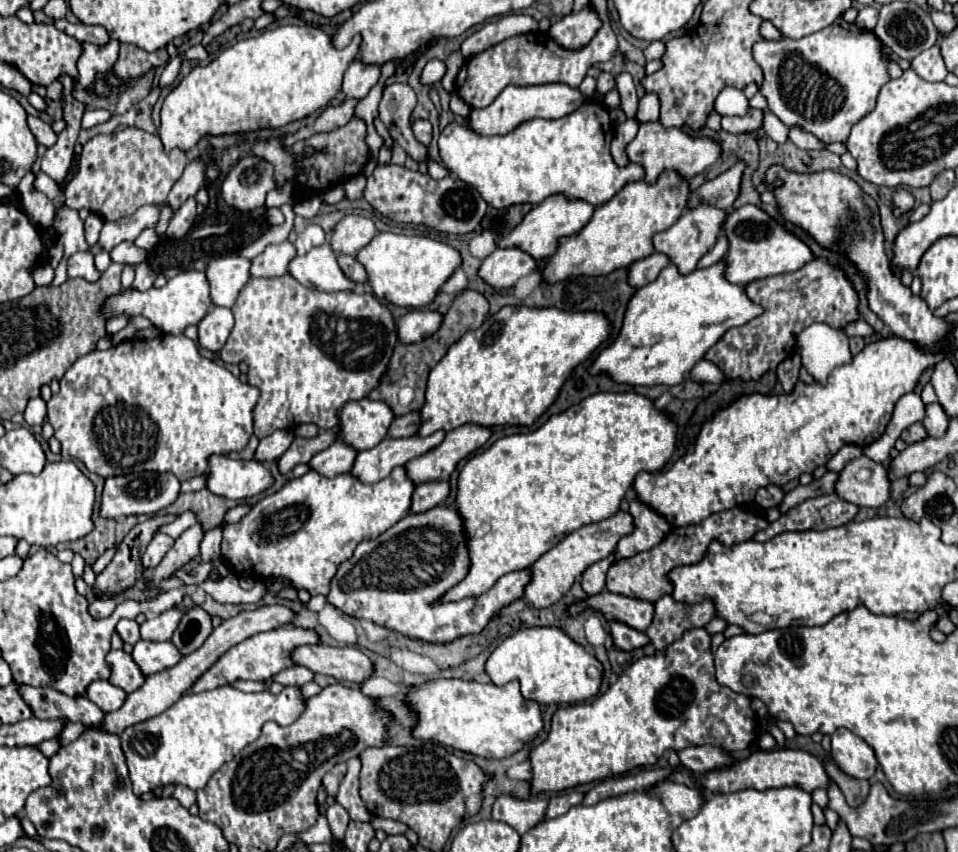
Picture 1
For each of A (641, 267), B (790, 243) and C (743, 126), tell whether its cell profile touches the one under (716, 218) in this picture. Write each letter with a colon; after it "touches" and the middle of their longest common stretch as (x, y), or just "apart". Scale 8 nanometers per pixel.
A: touches (663, 254)
B: touches (722, 224)
C: apart

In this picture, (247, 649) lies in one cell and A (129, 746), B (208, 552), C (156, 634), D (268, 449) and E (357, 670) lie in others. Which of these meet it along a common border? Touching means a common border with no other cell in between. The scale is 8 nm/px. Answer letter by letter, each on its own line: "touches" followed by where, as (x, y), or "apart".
A: touches (208, 689)
B: apart
C: apart
D: apart
E: touches (299, 645)

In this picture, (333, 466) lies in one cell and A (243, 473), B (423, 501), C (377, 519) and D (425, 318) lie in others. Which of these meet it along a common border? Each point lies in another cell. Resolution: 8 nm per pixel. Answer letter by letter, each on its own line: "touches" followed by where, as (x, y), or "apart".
A: apart
B: apart
C: touches (325, 475)
D: apart

